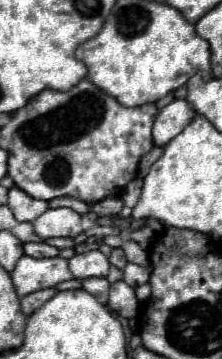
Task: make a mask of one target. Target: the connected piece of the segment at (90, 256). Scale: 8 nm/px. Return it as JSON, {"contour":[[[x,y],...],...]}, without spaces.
{"contour":[[[88,250],[70,258],[70,272],[78,280],[92,276],[108,276],[108,268],[110,262],[100,250]]]}

